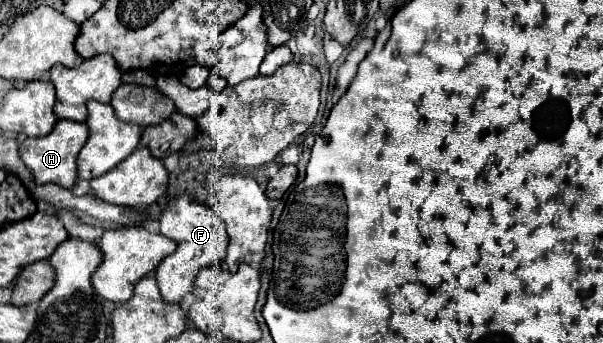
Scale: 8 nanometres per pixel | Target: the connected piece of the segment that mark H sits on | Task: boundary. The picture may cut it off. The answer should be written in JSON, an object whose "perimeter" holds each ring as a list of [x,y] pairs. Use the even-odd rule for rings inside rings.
{"perimeter":[[[58,121],[52,129],[50,135],[46,137],[28,137],[20,145],[20,157],[24,165],[32,171],[34,181],[44,185],[44,183],[56,183],[60,187],[72,187],[78,179],[76,171],[76,157],[80,149],[84,147],[88,139],[88,127],[86,123],[76,123],[76,121]]]}

